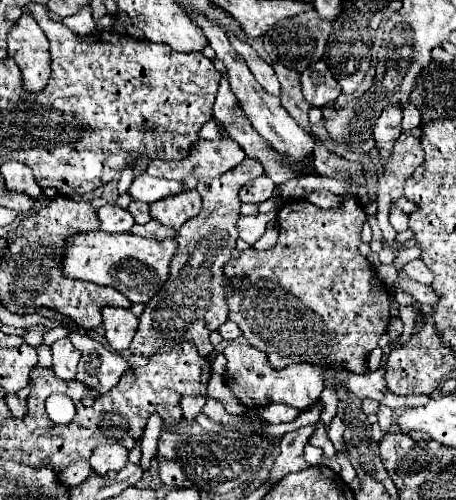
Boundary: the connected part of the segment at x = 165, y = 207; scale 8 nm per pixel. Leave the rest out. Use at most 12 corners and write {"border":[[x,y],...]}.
{"border":[[197,190],[151,204],[151,216],[175,230],[199,214]]}

